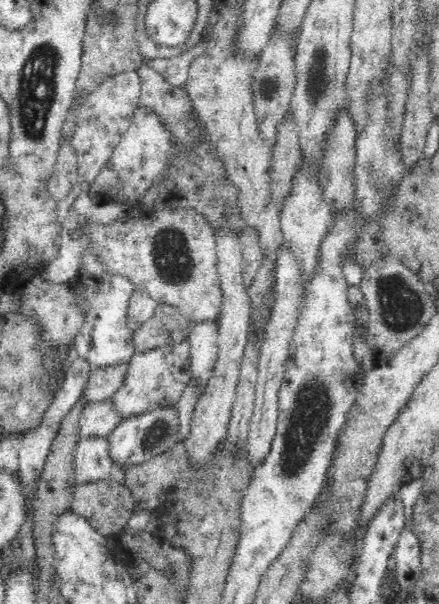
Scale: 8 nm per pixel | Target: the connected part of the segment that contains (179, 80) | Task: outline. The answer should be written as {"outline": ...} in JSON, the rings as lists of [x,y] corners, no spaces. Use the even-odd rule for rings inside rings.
{"outline":[[[210,33],[209,37],[202,41],[200,41],[194,48],[190,48],[189,50],[186,50],[185,52],[182,52],[180,54],[173,55],[169,58],[151,58],[144,57],[144,62],[149,65],[152,69],[155,69],[162,77],[172,85],[178,87],[183,86],[187,82],[187,77],[189,76],[189,65],[192,63],[192,60],[195,57],[198,57],[200,54],[203,54],[205,43],[208,42],[208,39],[210,39]]]}

